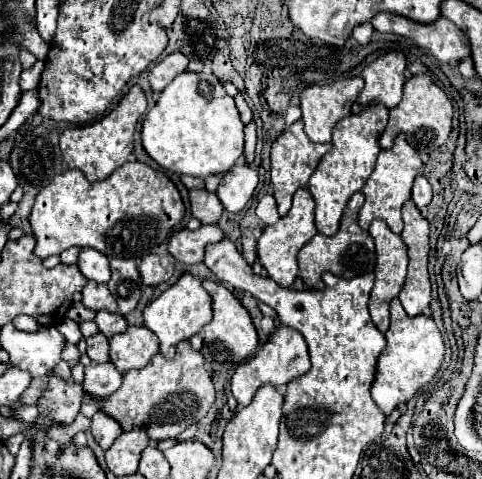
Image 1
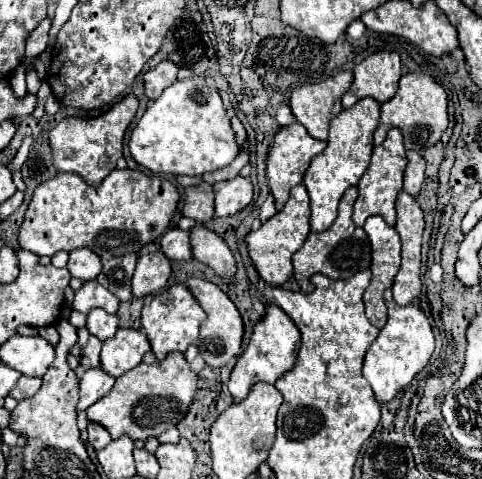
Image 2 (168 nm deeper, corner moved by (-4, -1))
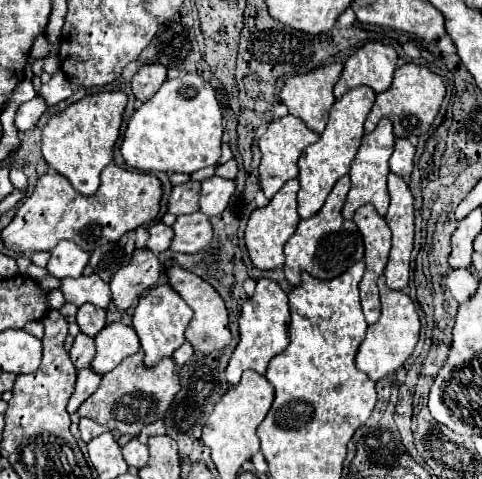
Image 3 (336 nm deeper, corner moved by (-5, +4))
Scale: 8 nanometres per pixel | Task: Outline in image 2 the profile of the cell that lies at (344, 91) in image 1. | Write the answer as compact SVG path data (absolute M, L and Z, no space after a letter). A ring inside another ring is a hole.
M339 72L319 84L303 84L291 92L291 110L307 132L317 140L327 140L329 122L343 112L341 98L353 84L353 72Z

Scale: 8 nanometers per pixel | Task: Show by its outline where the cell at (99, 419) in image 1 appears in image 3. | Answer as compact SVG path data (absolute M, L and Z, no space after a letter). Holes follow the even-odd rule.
M80 419L78 429L80 429L80 439L82 439L82 441L86 441L86 443L88 443L88 441L92 441L94 437L98 437L98 435L102 435L102 433L110 431L108 427L98 425L98 423L92 423L90 419Z

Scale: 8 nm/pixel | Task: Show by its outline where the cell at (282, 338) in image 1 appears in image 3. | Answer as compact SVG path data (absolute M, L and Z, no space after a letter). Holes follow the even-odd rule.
M258 279L256 281L256 293L242 305L240 311L240 343L236 345L228 367L226 367L226 379L228 383L236 385L240 381L240 375L246 369L254 369L258 373L264 373L270 359L278 353L282 353L288 347L288 325L290 323L290 309L288 309L288 295L280 289L276 281L270 279Z

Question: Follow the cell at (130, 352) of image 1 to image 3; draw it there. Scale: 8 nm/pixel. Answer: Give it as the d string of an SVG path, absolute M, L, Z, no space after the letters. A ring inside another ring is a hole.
M110 323L106 325L96 337L96 355L90 363L92 371L98 375L104 375L116 367L124 357L136 353L140 349L138 335L132 331L132 327L122 323Z

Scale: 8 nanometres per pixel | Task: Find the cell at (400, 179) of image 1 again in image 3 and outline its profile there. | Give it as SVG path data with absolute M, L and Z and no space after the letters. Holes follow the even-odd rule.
M380 119L380 123L376 125L376 129L372 133L366 133L362 137L362 143L358 147L358 153L350 165L350 181L352 187L346 195L344 207L342 207L342 217L344 219L352 219L354 211L364 205L364 203L372 203L374 209L384 217L386 209L388 209L388 191L386 191L386 177L388 177L388 159L392 155L392 143L394 143L394 133L392 133L392 123L388 119Z

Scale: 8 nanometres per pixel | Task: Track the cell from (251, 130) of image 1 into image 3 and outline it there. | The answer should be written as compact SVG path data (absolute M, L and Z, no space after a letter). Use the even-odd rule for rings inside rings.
M230 159L228 163L224 163L224 165L220 165L216 169L216 175L218 177L226 177L226 179L234 179L236 173L238 173L238 167L236 167L236 161L234 159Z

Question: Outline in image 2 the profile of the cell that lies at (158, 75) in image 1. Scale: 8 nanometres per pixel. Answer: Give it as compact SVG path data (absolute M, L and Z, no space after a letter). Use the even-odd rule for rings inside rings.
M163 60L153 70L145 72L143 78L145 78L145 94L147 94L147 98L157 100L161 96L161 92L177 80L177 72L179 72L179 66L173 64L171 60Z

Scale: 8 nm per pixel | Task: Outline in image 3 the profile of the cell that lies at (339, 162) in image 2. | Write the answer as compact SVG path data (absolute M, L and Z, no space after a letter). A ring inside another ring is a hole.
M356 87L346 91L340 99L334 101L328 123L324 133L314 145L308 145L304 153L298 159L298 181L300 181L300 191L298 191L298 215L302 219L308 219L308 215L316 215L320 207L324 205L324 199L332 191L336 179L348 173L348 167L352 163L352 155L356 155L356 147L360 147L360 139L364 135L364 119L368 111L372 109L372 101L376 99L376 93L370 87Z

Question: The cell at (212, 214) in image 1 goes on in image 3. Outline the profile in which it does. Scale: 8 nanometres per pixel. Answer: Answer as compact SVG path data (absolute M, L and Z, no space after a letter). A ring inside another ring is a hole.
M188 181L188 183L176 185L172 189L172 193L168 195L168 213L172 213L172 215L196 213L198 199L200 199L200 183L198 181Z

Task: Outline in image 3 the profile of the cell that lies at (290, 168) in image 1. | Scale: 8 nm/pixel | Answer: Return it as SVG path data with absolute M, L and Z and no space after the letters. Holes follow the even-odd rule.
M286 115L282 119L276 119L268 125L268 129L264 131L264 135L258 139L258 149L262 153L260 165L258 165L258 173L260 173L260 185L262 191L268 199L272 199L278 189L288 181L288 179L296 179L298 177L298 159L304 151L304 147L312 145L318 141L318 133L314 133L312 129L308 129L304 125L302 119L294 117L294 115Z

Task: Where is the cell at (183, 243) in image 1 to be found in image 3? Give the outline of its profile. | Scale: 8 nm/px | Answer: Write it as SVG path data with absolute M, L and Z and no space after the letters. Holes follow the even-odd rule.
M158 221L158 223L148 227L148 233L150 233L150 237L146 241L146 249L150 249L152 253L158 255L158 253L162 253L162 251L166 251L170 247L170 243L172 243L172 229L168 225Z

